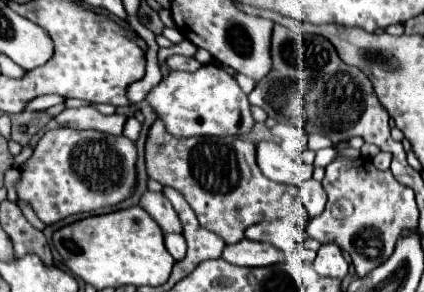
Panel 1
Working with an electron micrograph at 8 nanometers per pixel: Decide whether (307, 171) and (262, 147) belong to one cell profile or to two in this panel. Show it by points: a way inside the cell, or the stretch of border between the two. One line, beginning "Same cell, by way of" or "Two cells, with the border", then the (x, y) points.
Same cell, by way of (300, 169)

